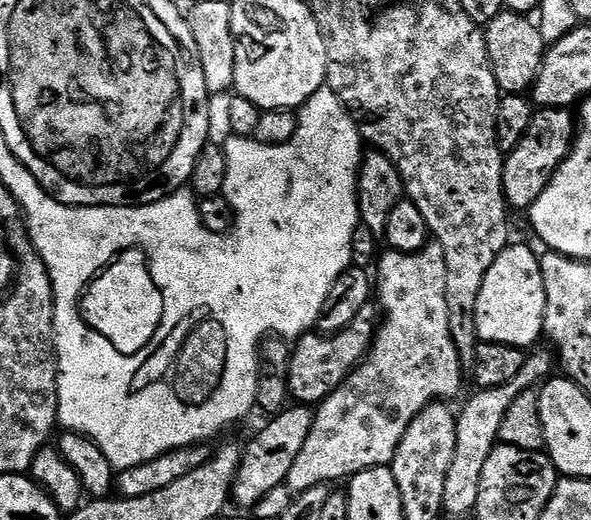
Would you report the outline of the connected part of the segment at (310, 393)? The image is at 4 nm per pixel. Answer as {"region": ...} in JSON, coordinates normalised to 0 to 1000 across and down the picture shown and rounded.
{"region":[[[628,581],[607,596],[607,606],[601,610],[601,619],[594,619],[591,631],[577,638],[562,642],[545,642],[535,635],[518,638],[494,663],[489,679],[489,760],[504,779],[535,781],[543,777],[562,758],[596,717],[602,712],[604,702],[618,688],[633,646],[638,644],[641,629],[641,592],[636,583]]]}

